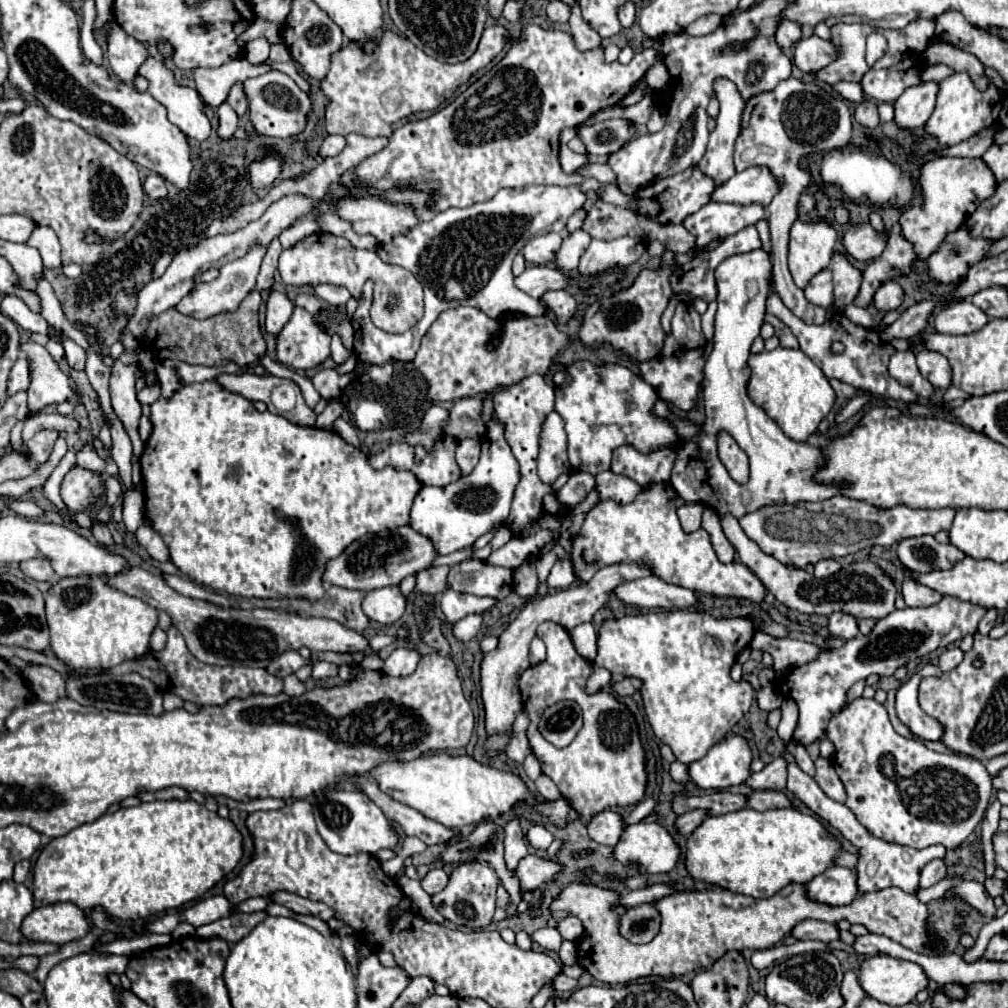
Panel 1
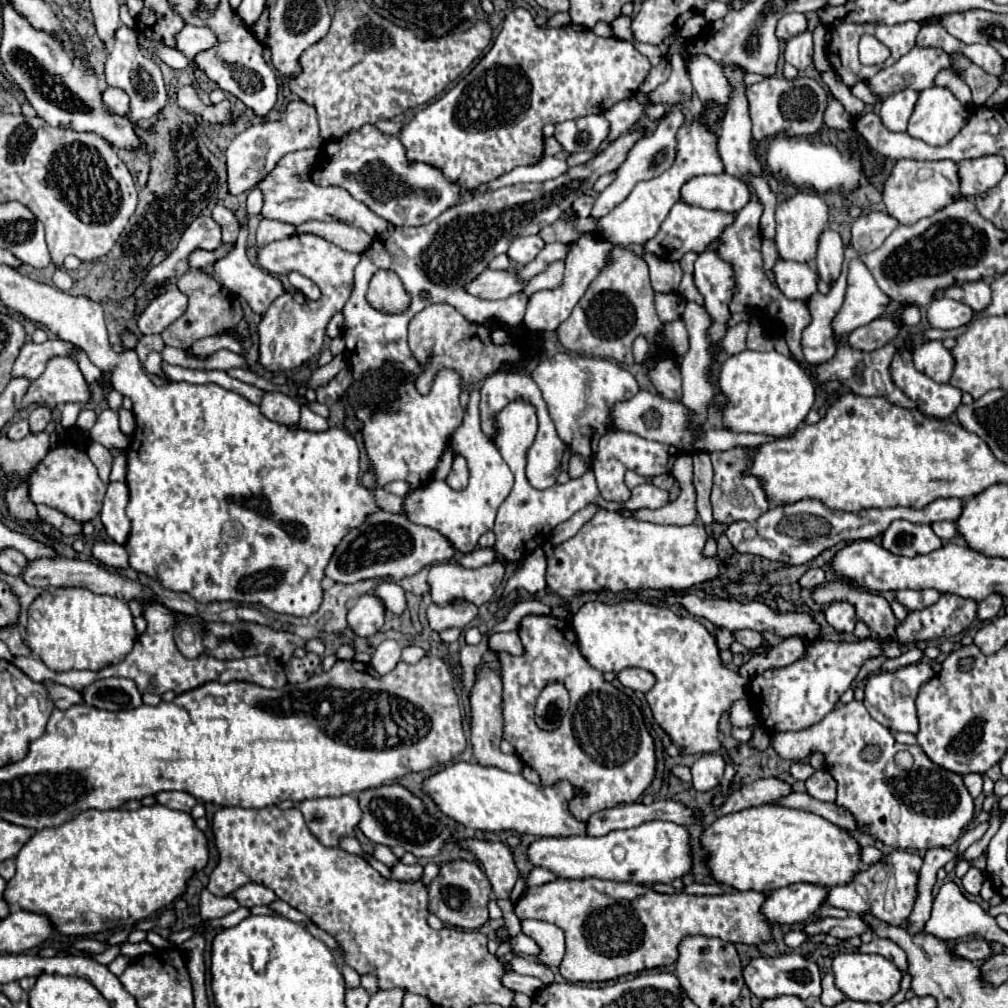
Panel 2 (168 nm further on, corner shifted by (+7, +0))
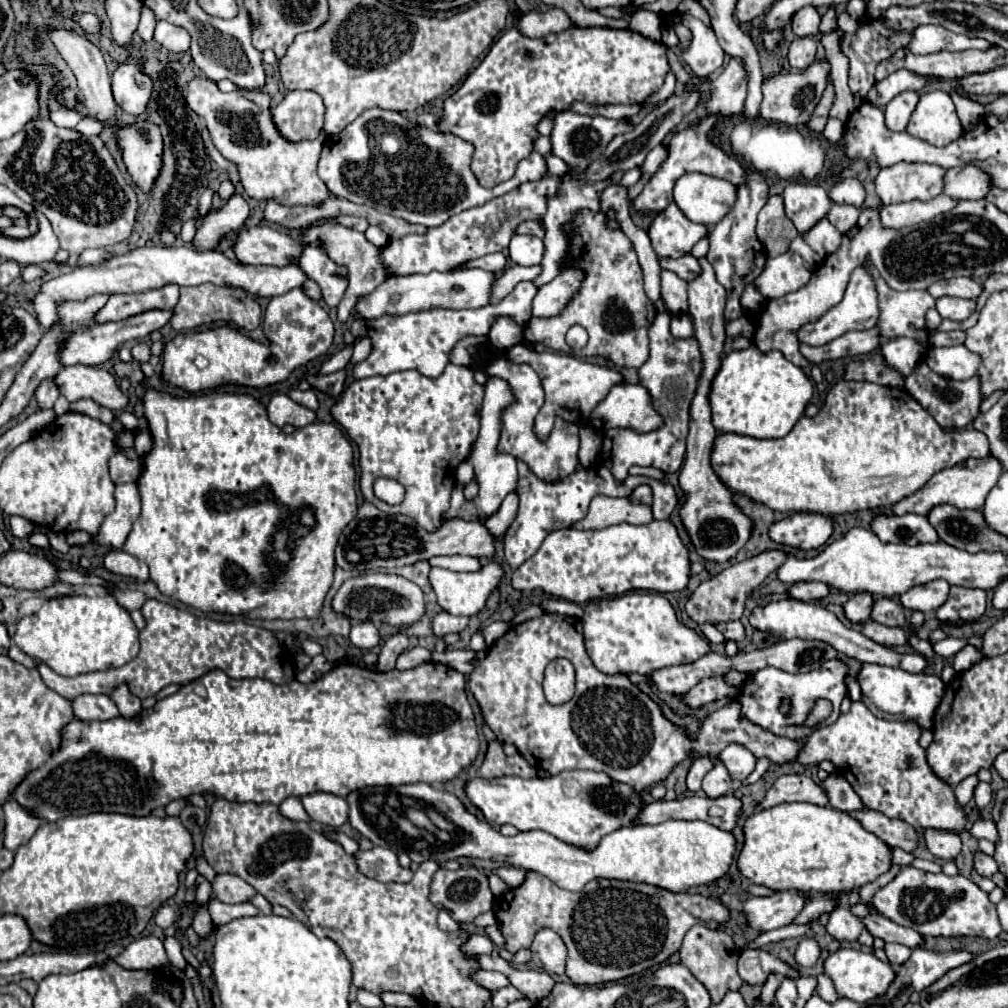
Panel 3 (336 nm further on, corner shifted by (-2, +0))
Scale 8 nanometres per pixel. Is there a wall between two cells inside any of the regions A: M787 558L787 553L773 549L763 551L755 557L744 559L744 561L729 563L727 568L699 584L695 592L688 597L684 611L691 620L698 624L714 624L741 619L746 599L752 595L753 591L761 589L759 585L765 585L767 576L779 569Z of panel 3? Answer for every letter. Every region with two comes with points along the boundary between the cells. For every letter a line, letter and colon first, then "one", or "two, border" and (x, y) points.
A: one

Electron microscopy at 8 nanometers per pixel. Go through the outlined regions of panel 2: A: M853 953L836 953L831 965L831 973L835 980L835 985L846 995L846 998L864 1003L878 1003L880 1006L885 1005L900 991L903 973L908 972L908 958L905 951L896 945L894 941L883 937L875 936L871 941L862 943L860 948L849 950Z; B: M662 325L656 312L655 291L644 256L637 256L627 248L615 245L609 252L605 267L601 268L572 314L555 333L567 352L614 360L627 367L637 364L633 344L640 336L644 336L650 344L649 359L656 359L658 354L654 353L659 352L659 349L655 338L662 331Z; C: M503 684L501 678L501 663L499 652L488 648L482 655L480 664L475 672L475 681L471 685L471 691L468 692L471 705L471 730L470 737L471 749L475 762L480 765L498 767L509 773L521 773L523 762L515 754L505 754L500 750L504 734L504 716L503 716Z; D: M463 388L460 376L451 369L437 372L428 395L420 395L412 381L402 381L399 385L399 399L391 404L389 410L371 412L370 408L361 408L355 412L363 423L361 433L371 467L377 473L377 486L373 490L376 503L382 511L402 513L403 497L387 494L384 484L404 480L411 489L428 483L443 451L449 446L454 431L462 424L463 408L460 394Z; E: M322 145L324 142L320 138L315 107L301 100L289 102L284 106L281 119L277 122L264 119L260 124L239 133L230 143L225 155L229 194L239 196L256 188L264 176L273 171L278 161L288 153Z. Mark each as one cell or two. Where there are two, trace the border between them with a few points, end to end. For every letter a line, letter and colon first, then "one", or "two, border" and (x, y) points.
A: two, border (854, 950), (881, 954), (891, 960), (903, 972)
B: one
C: one
D: one
E: one

